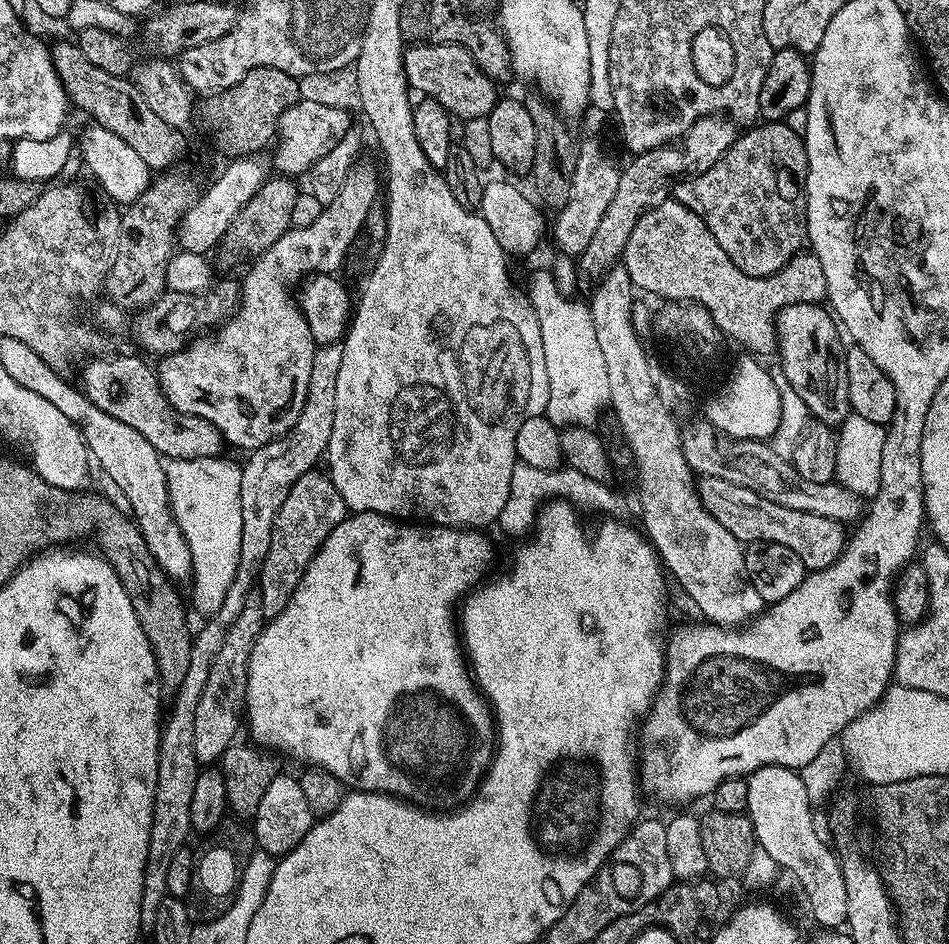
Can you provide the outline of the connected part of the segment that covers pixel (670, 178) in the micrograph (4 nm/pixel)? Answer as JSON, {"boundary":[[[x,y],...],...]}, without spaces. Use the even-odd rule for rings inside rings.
{"boundary":[[[726,115],[706,116],[690,125],[675,142],[633,155],[629,164],[625,163],[621,167],[618,190],[610,206],[606,206],[606,214],[602,214],[602,222],[598,222],[594,238],[590,238],[590,246],[586,246],[586,250],[579,254],[579,279],[584,282],[599,281],[609,268],[619,265],[626,250],[626,241],[638,223],[638,218],[642,218],[646,210],[670,199],[681,180],[706,174],[706,170],[710,170],[710,166],[714,166],[714,162],[718,162],[726,150],[730,150],[737,135],[738,124],[735,120]]]}

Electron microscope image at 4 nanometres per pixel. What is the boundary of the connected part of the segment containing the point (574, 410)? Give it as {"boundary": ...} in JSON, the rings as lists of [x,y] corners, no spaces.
{"boundary":[[[551,269],[536,271],[530,278],[528,301],[532,305],[542,335],[550,394],[545,415],[556,427],[583,427],[595,425],[600,411],[609,403],[606,382],[606,362],[594,334],[587,303],[562,295]]]}

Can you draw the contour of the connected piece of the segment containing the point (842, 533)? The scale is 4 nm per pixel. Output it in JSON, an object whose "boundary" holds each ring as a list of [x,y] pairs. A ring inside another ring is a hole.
{"boundary":[[[699,477],[696,492],[704,509],[714,514],[714,518],[718,518],[718,522],[722,522],[722,526],[726,526],[726,530],[730,530],[741,544],[778,543],[786,546],[798,554],[808,572],[817,572],[833,564],[847,545],[849,533],[845,525],[834,518],[822,518],[822,514],[778,506],[778,502],[770,502],[762,498],[762,494],[754,494],[754,490],[746,490],[746,486],[734,486],[734,482],[726,482],[726,478]]]}

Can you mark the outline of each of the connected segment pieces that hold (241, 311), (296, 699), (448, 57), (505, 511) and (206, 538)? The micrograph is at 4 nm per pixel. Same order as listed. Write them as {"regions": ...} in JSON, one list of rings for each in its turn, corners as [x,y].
{"regions":[[[[357,162],[352,165],[342,190],[334,197],[334,202],[324,205],[322,214],[310,226],[289,227],[287,232],[270,246],[270,250],[255,257],[252,269],[245,274],[240,284],[240,302],[234,315],[215,329],[213,340],[200,338],[184,345],[182,350],[163,357],[158,364],[158,381],[164,397],[179,412],[202,418],[219,430],[229,445],[243,450],[261,448],[271,440],[284,436],[292,429],[306,402],[306,386],[310,384],[310,366],[314,366],[317,343],[313,340],[300,312],[297,301],[288,293],[288,284],[295,285],[301,278],[313,274],[336,274],[343,266],[360,227],[371,212],[376,191],[382,188],[382,180],[376,177],[372,164]]],[[[354,512],[344,517],[344,521],[322,542],[322,546],[314,554],[310,566],[302,574],[302,582],[298,582],[298,590],[290,594],[290,602],[286,602],[286,610],[282,614],[271,617],[265,623],[264,628],[258,634],[254,642],[254,650],[250,650],[250,666],[248,667],[248,677],[246,678],[246,702],[244,710],[246,713],[246,728],[252,731],[251,739],[260,748],[271,750],[273,753],[281,754],[285,752],[288,756],[293,756],[296,760],[301,760],[301,765],[321,768],[334,778],[338,778],[349,789],[361,792],[387,792],[390,796],[399,796],[401,800],[409,801],[417,806],[427,806],[432,810],[448,810],[453,806],[459,806],[473,795],[474,789],[479,785],[483,775],[488,771],[489,764],[492,763],[494,751],[494,717],[489,709],[488,701],[476,687],[475,680],[470,675],[470,669],[466,663],[466,657],[462,651],[457,625],[454,623],[454,613],[464,597],[477,587],[485,579],[484,571],[492,564],[492,544],[484,537],[485,533],[480,530],[470,528],[443,528],[441,524],[423,524],[420,522],[401,522],[391,516],[374,514],[373,512]]],[[[420,42],[409,47],[403,56],[404,74],[409,89],[416,88],[429,100],[436,100],[461,121],[487,118],[498,99],[498,84],[475,64],[470,52],[458,44]]],[[[517,462],[514,474],[510,474],[510,498],[506,498],[506,506],[502,506],[498,528],[512,536],[523,537],[531,533],[536,523],[536,513],[550,500],[567,500],[577,509],[589,508],[592,512],[605,512],[605,517],[615,517],[619,513],[616,511],[620,508],[620,500],[608,487],[605,481],[586,478],[586,474],[567,466],[551,469]]],[[[211,456],[163,461],[172,516],[190,548],[192,604],[200,618],[215,616],[222,606],[222,598],[234,582],[234,570],[238,570],[238,550],[242,550],[241,465],[224,459]]]]}

